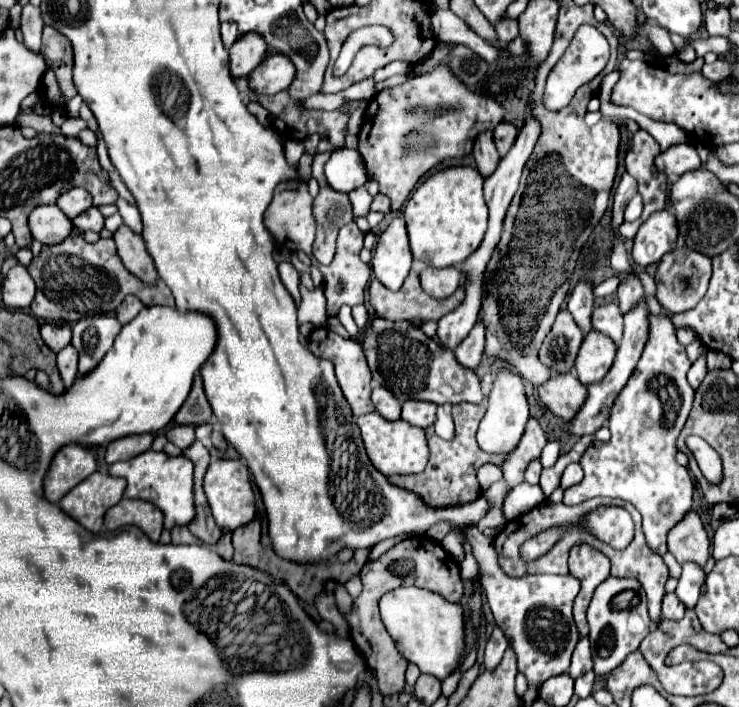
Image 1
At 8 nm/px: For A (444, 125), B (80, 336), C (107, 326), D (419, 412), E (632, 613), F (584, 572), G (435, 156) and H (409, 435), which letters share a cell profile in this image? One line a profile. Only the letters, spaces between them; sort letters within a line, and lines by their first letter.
A G
B C
D
E
F
H

